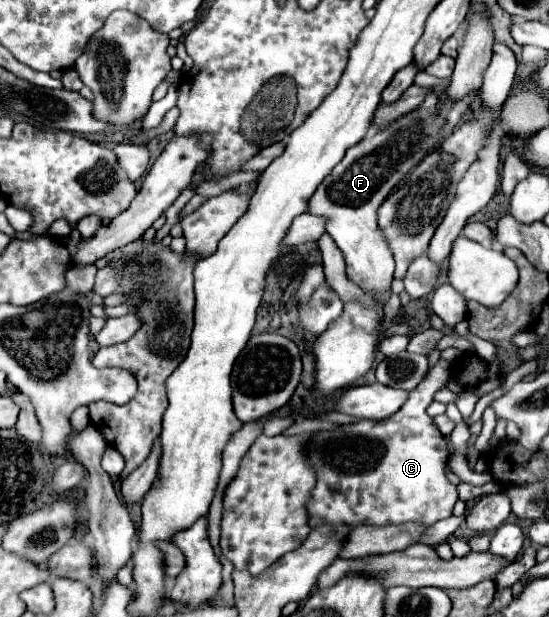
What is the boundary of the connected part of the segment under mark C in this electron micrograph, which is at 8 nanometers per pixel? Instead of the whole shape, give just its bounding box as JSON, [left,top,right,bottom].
[304,358,458,530]

